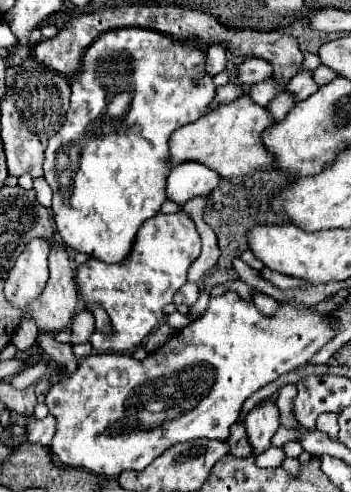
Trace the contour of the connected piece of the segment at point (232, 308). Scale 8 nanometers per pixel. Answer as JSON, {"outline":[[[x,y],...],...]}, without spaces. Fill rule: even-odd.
{"outline":[[[226,292],[224,296],[214,296],[210,298],[210,306],[208,310],[202,314],[202,318],[192,320],[188,326],[184,326],[180,332],[176,332],[162,348],[158,348],[156,352],[148,354],[144,360],[136,360],[130,354],[90,354],[88,358],[82,360],[82,364],[76,368],[76,372],[68,378],[62,378],[58,384],[54,384],[46,396],[46,406],[50,410],[50,414],[56,418],[56,434],[48,446],[50,454],[56,456],[60,460],[60,464],[70,466],[70,468],[84,468],[92,474],[102,474],[102,476],[118,476],[124,470],[144,470],[154,458],[158,458],[162,452],[166,452],[168,448],[172,448],[174,444],[180,442],[188,442],[188,440],[198,440],[198,438],[208,438],[208,440],[226,440],[230,434],[230,426],[236,424],[240,420],[242,414],[242,406],[246,402],[246,398],[250,394],[254,394],[256,390],[260,390],[262,386],[274,382],[278,376],[308,364],[308,360],[312,358],[314,352],[318,352],[332,336],[334,336],[334,326],[328,322],[328,318],[332,316],[332,312],[316,312],[314,308],[294,308],[292,304],[280,304],[276,316],[262,316],[256,306],[252,302],[242,300],[236,292]]]}

